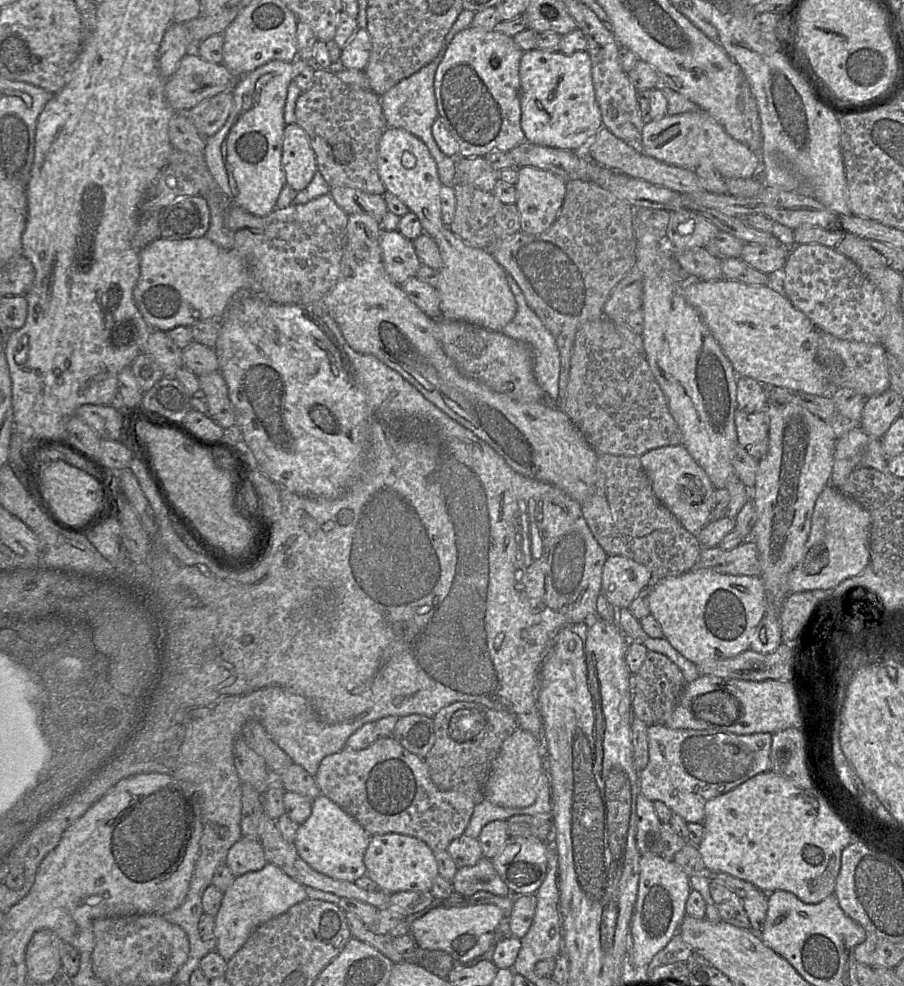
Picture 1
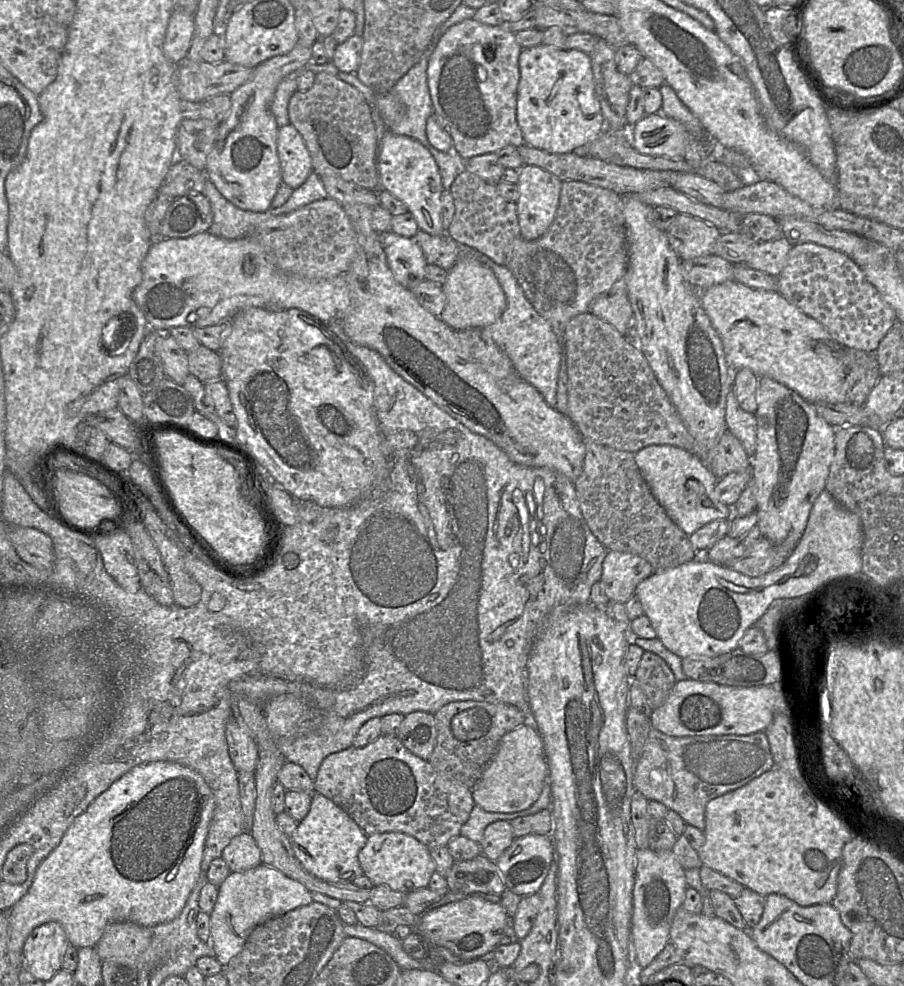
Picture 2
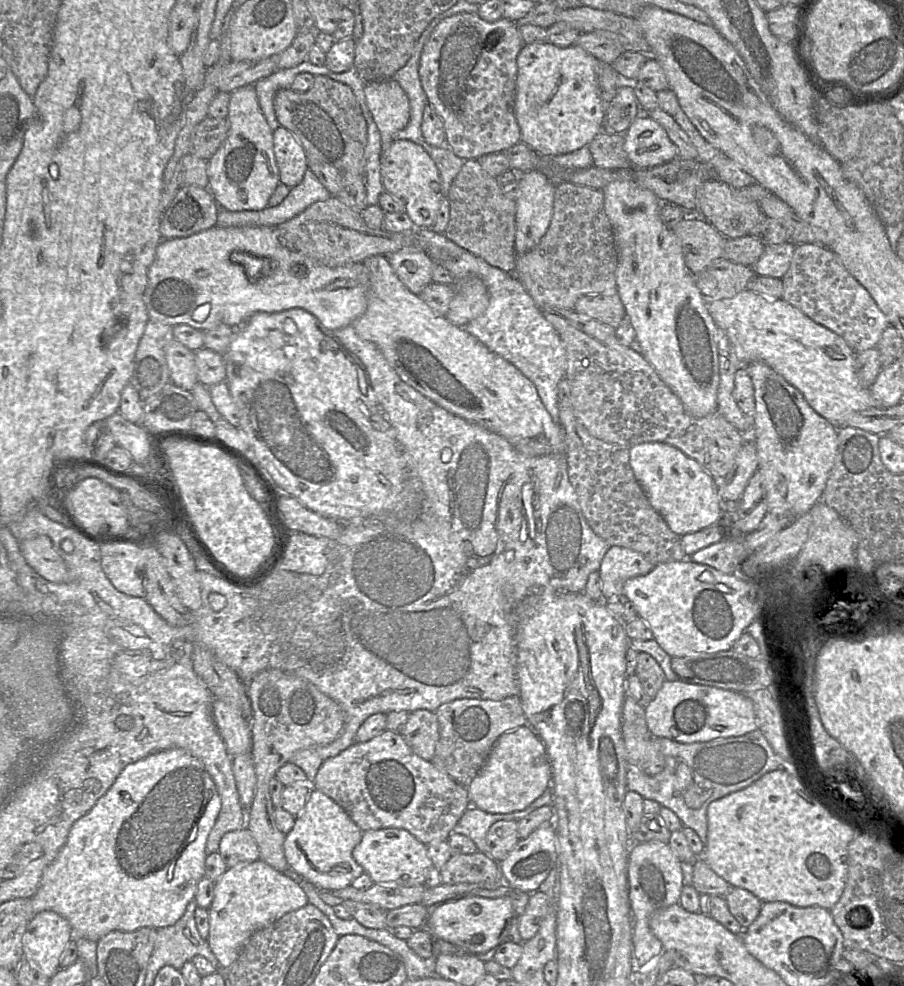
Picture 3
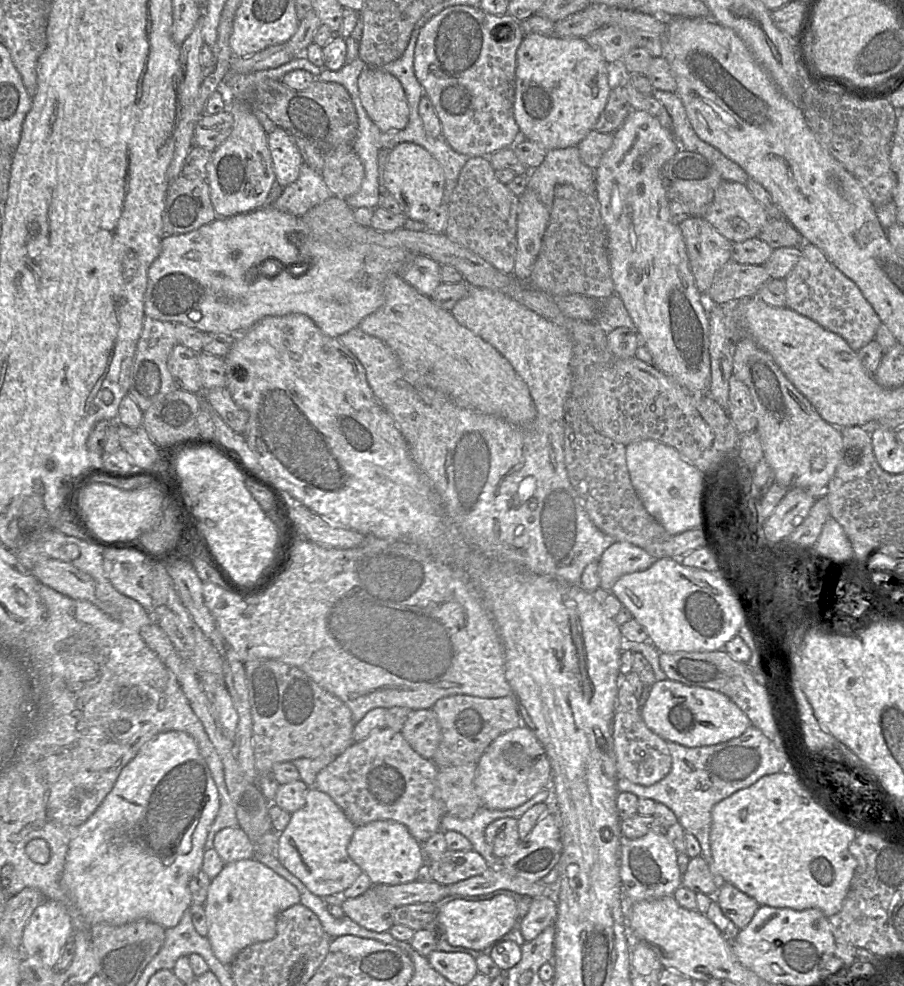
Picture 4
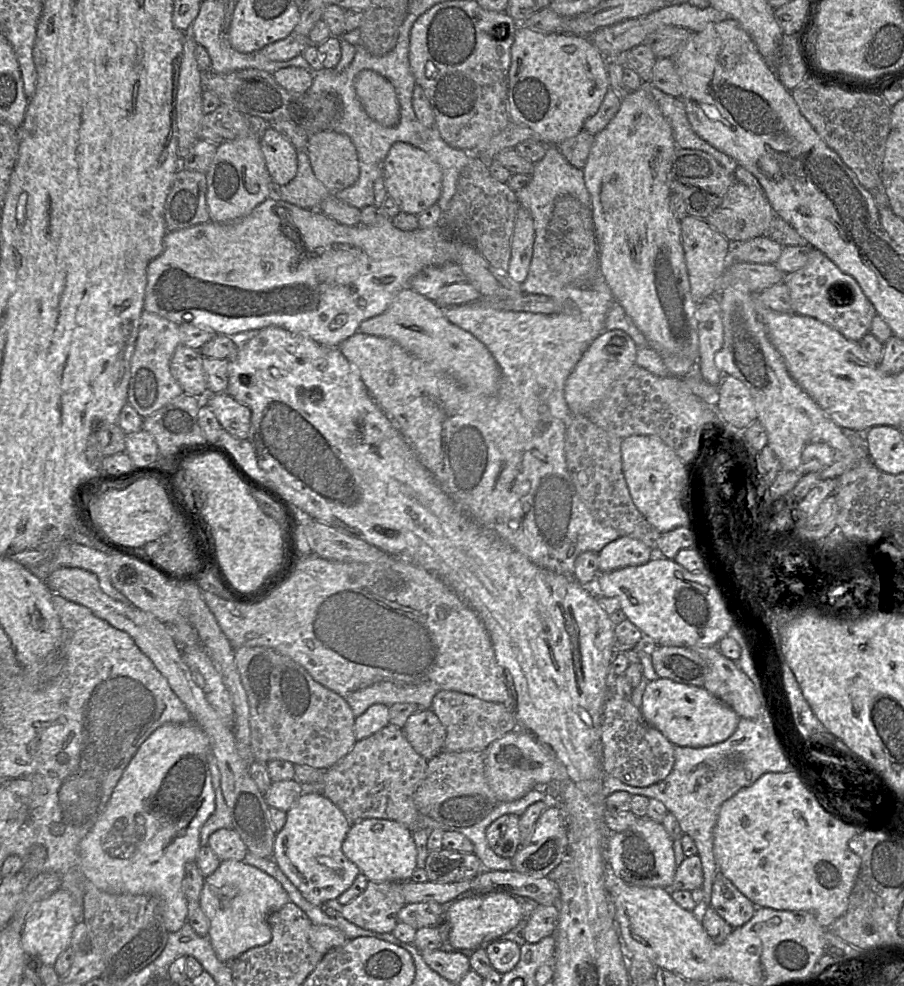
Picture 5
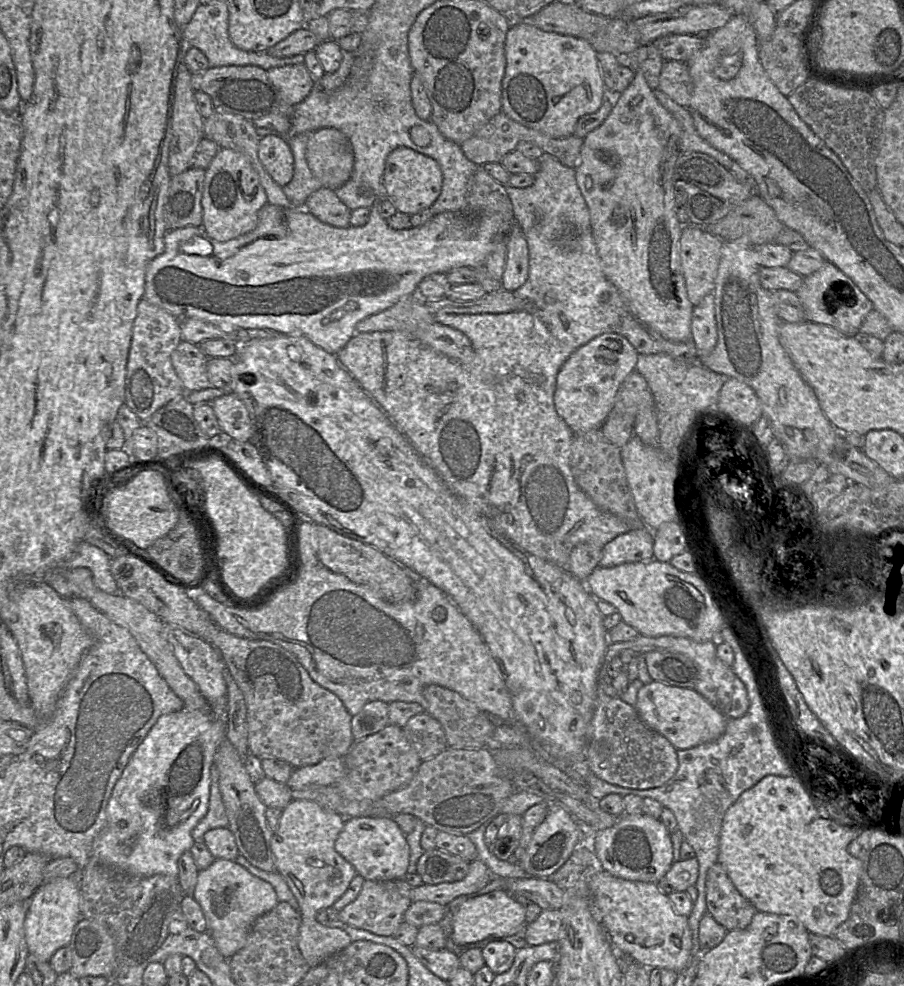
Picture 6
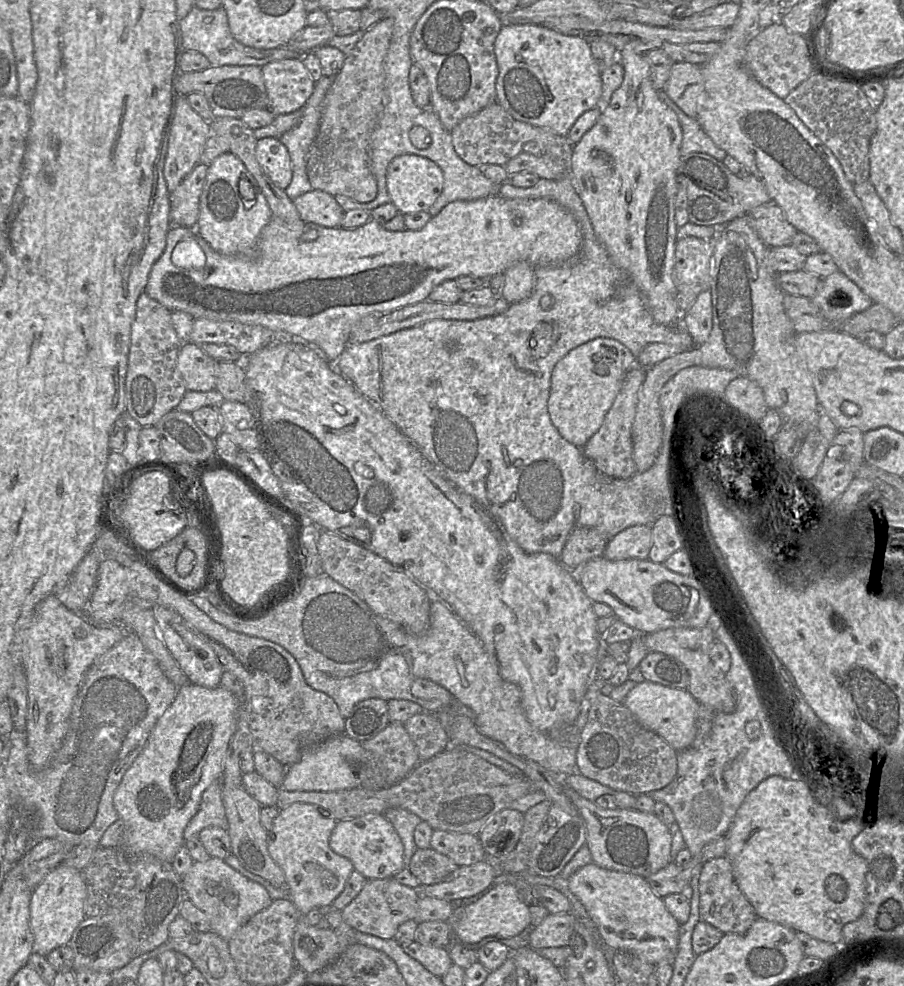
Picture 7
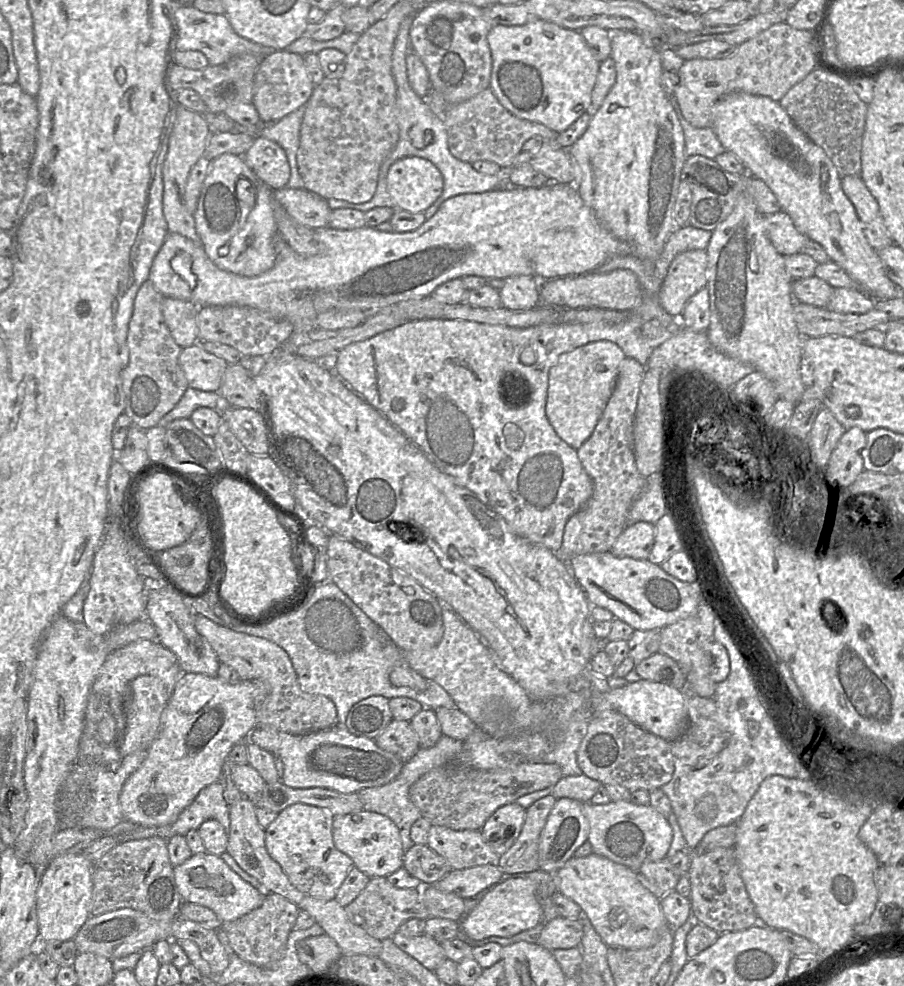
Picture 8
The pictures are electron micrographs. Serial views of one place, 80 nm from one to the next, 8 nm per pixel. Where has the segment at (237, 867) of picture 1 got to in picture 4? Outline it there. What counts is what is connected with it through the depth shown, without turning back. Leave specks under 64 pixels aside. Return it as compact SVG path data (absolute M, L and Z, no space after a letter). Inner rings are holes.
M229 827L220 830L214 838L214 850L225 864L234 861L252 859L256 846L240 827Z

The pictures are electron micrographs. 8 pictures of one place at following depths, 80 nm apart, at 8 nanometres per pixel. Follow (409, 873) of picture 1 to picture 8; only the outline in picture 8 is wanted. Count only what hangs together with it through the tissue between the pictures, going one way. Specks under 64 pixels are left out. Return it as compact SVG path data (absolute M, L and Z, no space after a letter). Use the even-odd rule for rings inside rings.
M362 810L333 818L332 837L337 850L346 854L353 865L369 878L387 877L403 866L403 848L399 830L388 817Z

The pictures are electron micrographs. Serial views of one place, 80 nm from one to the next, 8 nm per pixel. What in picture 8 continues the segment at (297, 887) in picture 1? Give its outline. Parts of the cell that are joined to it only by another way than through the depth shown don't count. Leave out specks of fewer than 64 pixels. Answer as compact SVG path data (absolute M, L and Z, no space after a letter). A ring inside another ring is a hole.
M203 852L173 868L174 879L183 902L198 904L211 909L222 923L231 922L258 908L263 896L257 889L243 880L221 858Z

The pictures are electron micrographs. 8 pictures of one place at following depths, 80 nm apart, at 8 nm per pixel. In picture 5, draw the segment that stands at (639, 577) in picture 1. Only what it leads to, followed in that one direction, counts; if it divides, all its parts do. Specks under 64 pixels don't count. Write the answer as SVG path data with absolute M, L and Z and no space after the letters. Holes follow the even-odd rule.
M619 536L598 553L599 572L607 573L628 566L642 565L652 559L654 554L654 551L640 540Z

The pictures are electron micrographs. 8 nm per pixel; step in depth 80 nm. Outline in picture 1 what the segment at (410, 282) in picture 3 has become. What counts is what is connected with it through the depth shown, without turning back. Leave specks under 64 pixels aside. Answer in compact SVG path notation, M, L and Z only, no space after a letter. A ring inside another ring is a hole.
M381 228L380 246L384 267L393 282L399 285L416 276L422 264L416 255L413 241L398 230Z

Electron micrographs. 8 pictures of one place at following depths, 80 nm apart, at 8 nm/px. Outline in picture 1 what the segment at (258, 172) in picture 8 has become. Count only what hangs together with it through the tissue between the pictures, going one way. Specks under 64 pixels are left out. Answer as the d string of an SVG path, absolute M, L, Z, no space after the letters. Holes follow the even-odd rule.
M297 123L286 124L284 128L281 163L285 172L285 185L297 192L307 187L318 171L308 135Z

